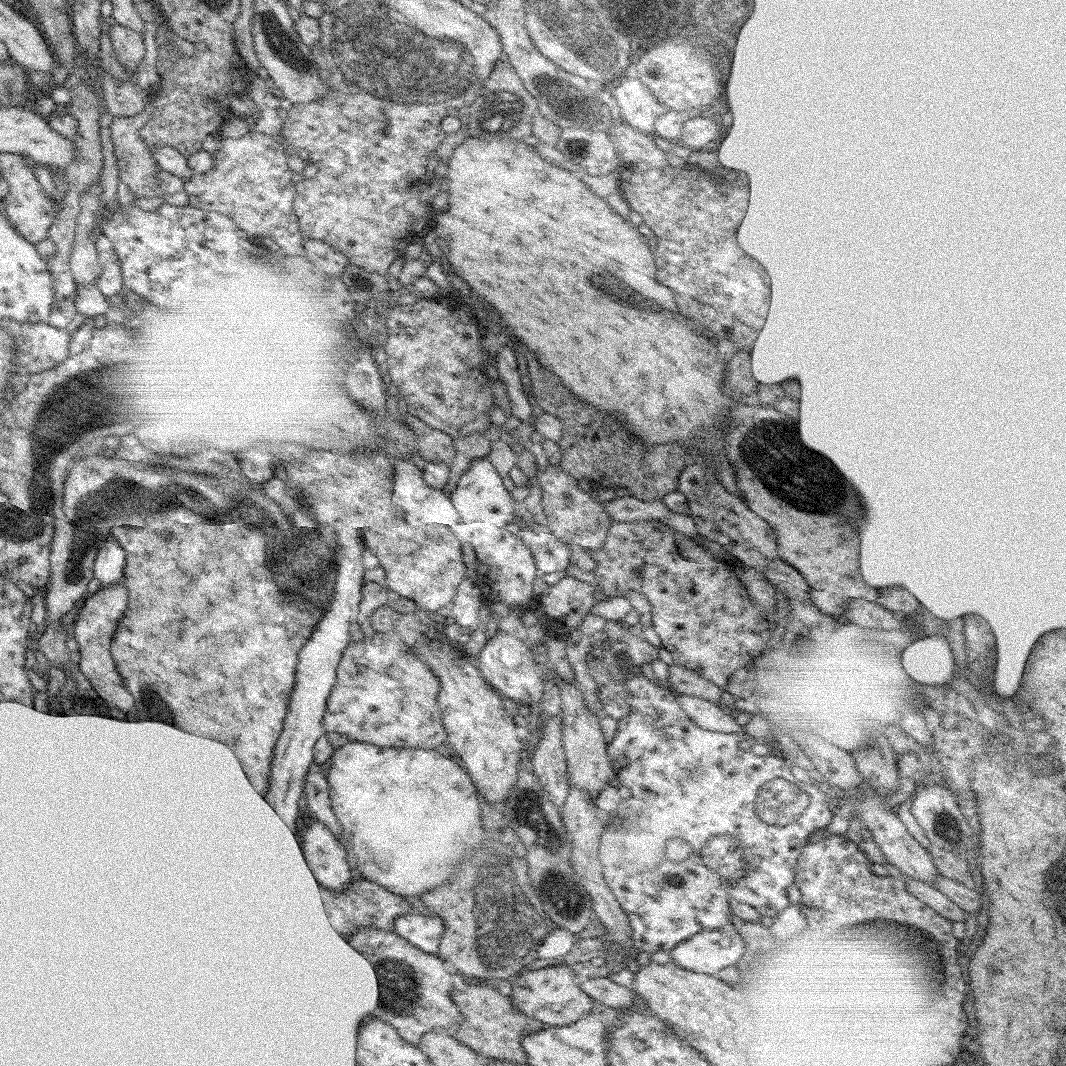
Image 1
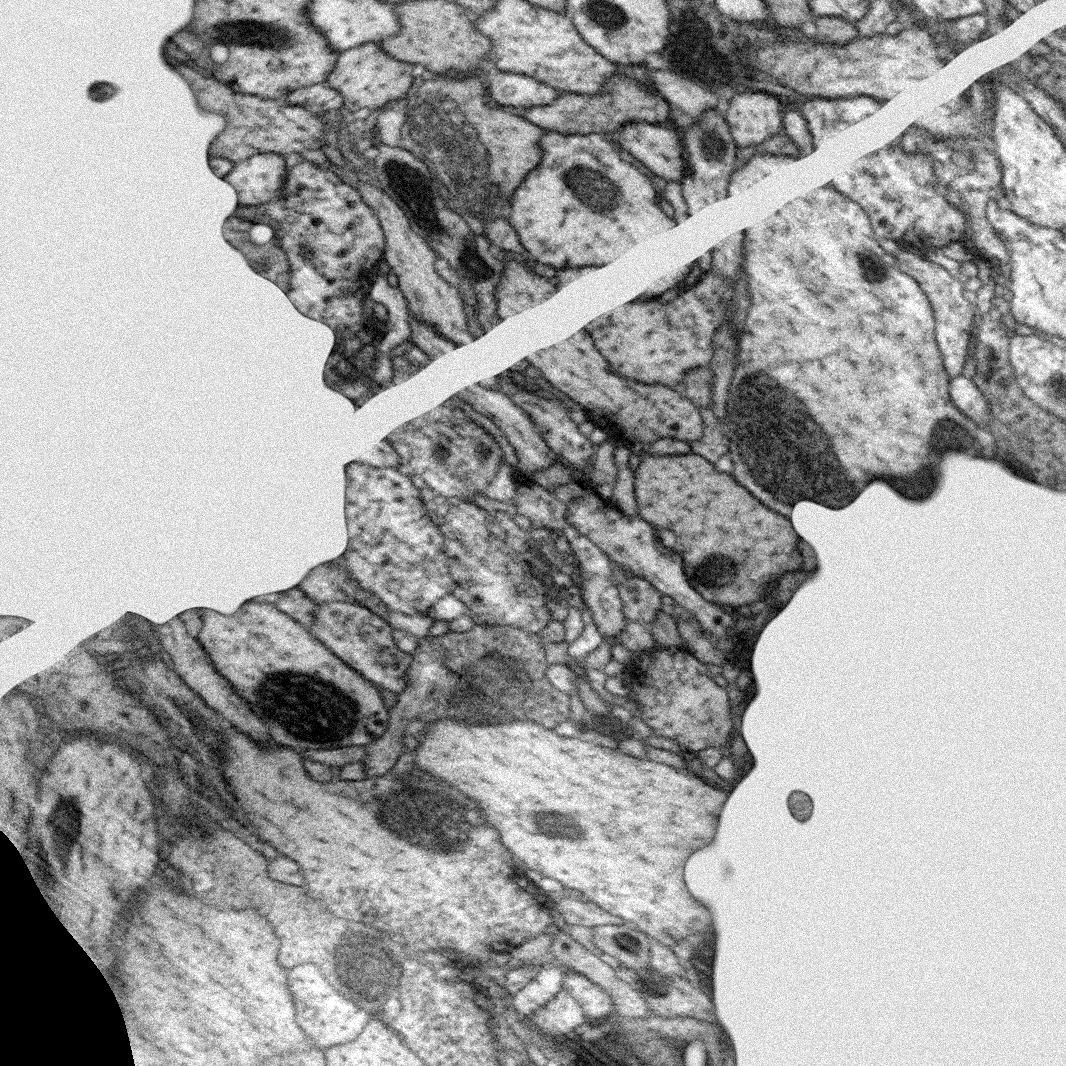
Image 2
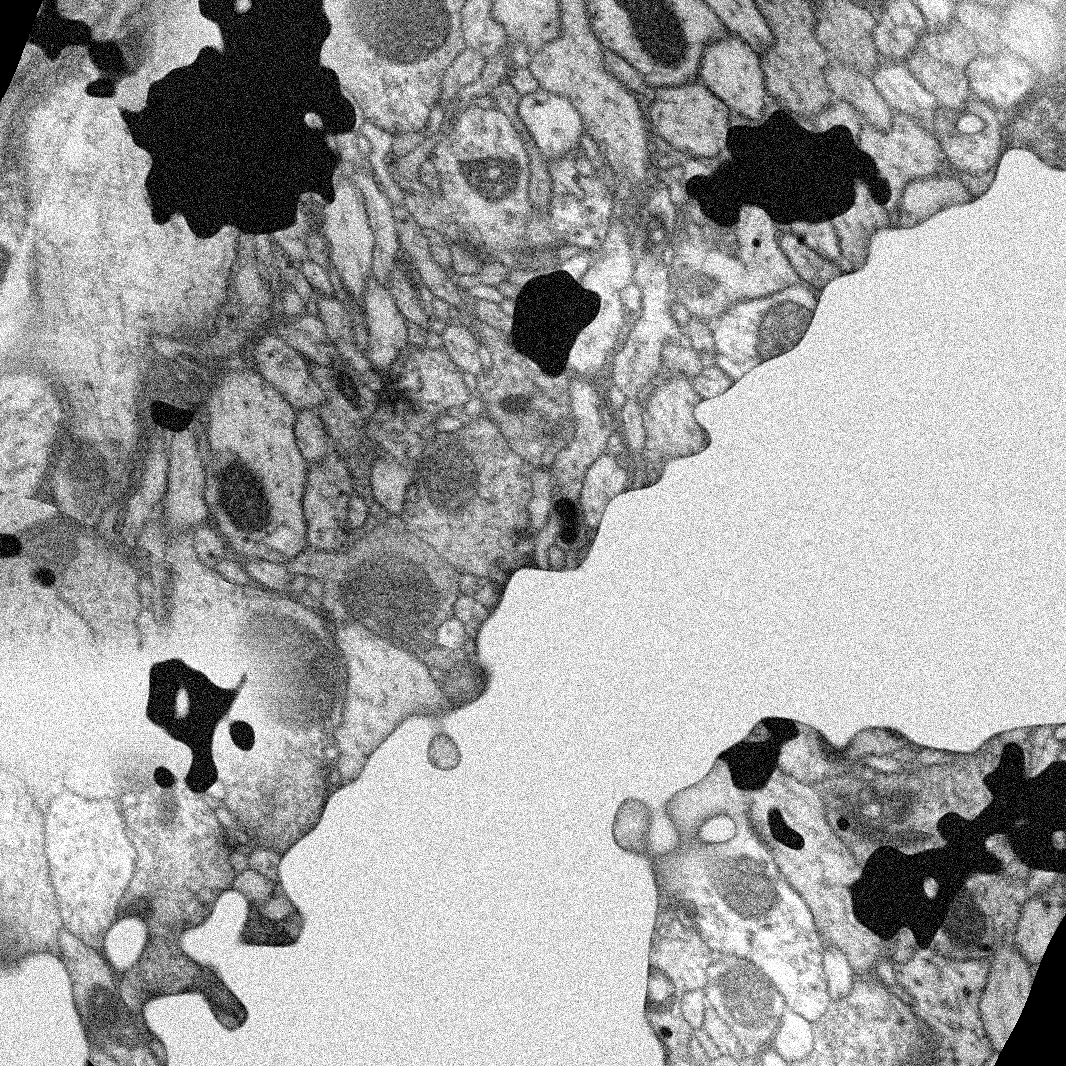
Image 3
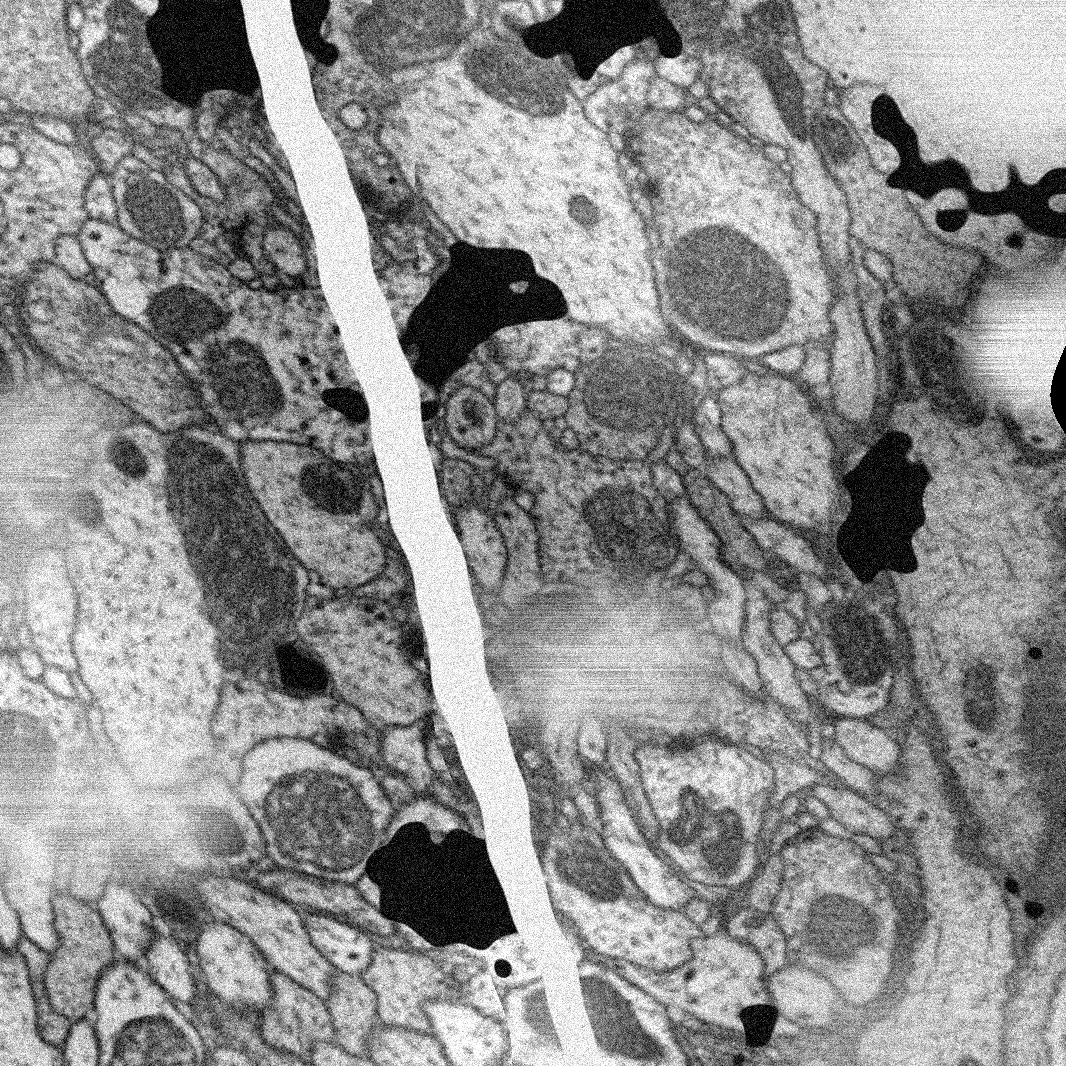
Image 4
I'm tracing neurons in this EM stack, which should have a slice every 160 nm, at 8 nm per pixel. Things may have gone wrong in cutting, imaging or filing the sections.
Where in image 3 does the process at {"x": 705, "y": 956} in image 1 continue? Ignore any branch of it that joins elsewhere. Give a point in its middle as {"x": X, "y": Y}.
{"x": 556, "y": 126}

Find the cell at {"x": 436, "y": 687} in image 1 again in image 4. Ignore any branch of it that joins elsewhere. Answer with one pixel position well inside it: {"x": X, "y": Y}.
{"x": 250, "y": 712}

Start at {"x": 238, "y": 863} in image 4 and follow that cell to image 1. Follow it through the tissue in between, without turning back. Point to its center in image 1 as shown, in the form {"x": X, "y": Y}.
{"x": 326, "y": 860}

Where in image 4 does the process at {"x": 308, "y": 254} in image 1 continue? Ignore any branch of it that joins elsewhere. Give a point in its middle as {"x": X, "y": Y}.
{"x": 282, "y": 247}

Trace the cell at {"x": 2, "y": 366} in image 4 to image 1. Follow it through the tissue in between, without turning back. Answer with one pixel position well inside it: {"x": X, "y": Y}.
{"x": 39, "y": 348}

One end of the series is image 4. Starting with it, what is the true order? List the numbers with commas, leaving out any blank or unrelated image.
4, 3, 2, 1

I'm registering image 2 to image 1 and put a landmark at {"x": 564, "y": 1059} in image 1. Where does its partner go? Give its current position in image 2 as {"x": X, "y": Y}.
{"x": 337, "y": 15}

